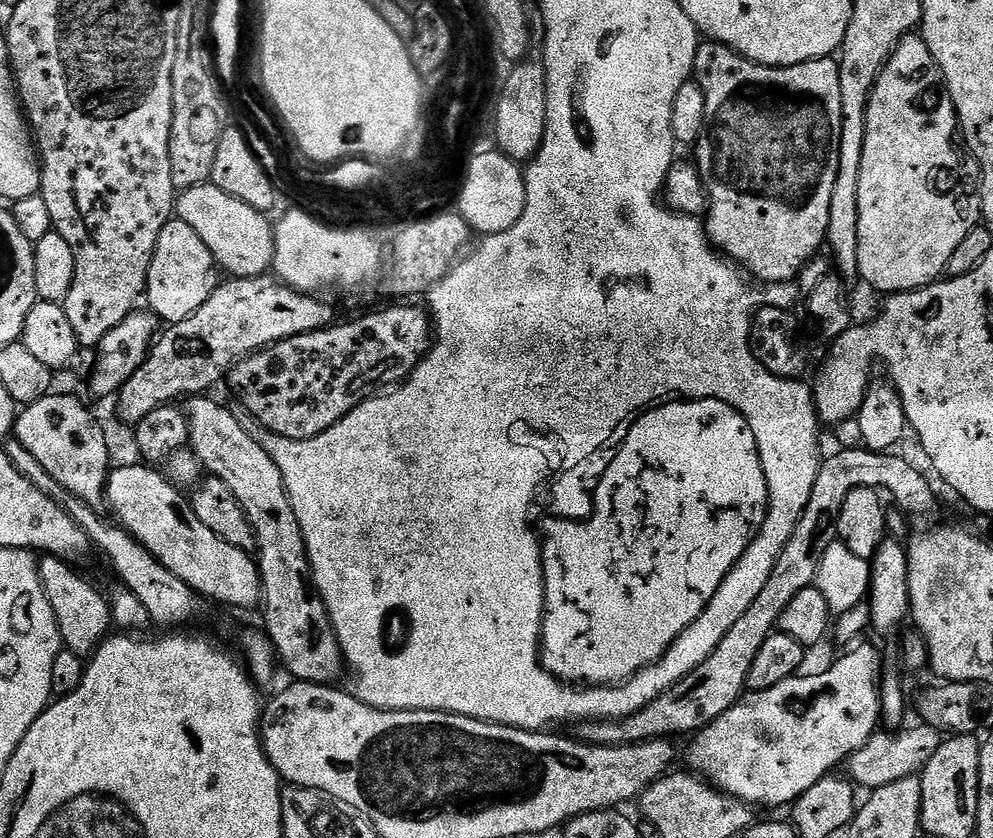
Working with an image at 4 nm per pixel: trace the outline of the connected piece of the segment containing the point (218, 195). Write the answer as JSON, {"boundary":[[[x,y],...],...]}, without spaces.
{"boundary":[[[209,182],[180,192],[175,215],[186,222],[186,226],[191,226],[202,242],[206,242],[217,265],[223,271],[225,268],[229,277],[263,276],[273,267],[272,259],[276,253],[273,221],[265,213],[254,210],[254,206],[230,198],[230,194],[218,190],[218,186]]]}

